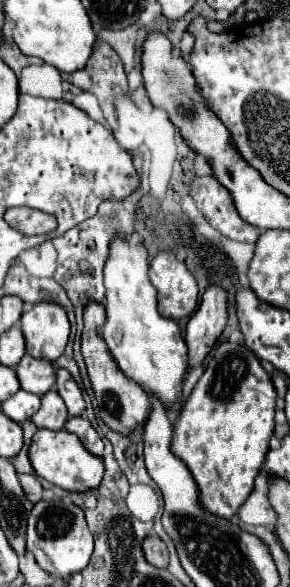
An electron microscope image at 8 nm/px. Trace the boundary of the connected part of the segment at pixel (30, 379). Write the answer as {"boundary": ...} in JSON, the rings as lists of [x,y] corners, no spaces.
{"boundary":[[[25,355],[17,367],[21,389],[43,395],[55,385],[55,365],[49,361],[41,361],[35,357]]]}

